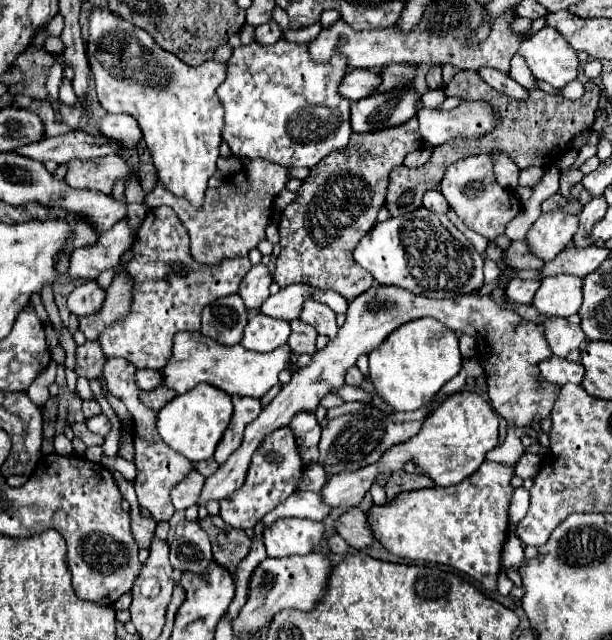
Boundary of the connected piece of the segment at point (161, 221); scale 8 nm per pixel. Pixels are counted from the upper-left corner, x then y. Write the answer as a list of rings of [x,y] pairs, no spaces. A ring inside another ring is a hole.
[[[153,208],[133,242],[133,258],[125,266],[133,284],[131,308],[117,324],[107,326],[99,344],[107,358],[121,356],[135,368],[161,370],[173,348],[173,336],[183,330],[199,330],[201,310],[217,298],[237,294],[241,278],[251,270],[249,258],[225,260],[217,266],[201,266],[191,258],[189,236],[173,208]]]

